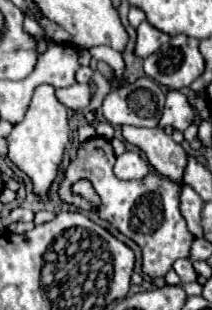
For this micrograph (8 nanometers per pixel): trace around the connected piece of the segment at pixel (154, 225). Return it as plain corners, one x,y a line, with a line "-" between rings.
98,135
88,141
82,141
78,145
74,159
70,161
70,167
64,171
64,179
58,187
58,191
62,191
60,199
64,199
66,203
70,203
78,209
94,211
86,199
74,197
70,193
70,185
74,181
78,181
78,177
90,179
96,193
102,199
102,207
96,213
102,219
110,221
114,227
118,227
120,233
124,233
126,237
130,237
132,241
136,241
142,247
142,259
144,259
142,269
146,275
164,277
172,269
176,259
190,257
194,235
186,229
186,221
180,213
180,185
178,183
174,183
158,173
150,173
142,181
120,181
112,171
112,165
116,159
112,145
108,139
98,137

